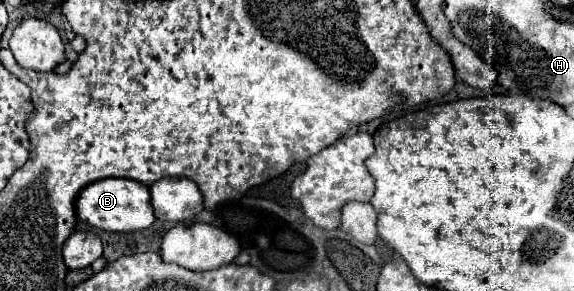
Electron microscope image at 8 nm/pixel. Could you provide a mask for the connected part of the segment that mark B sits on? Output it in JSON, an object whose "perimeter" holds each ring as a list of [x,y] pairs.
{"perimeter":[[[103,178],[85,186],[75,200],[75,216],[77,220],[83,220],[107,232],[145,230],[155,222],[155,216],[151,210],[149,188],[129,178]]]}

